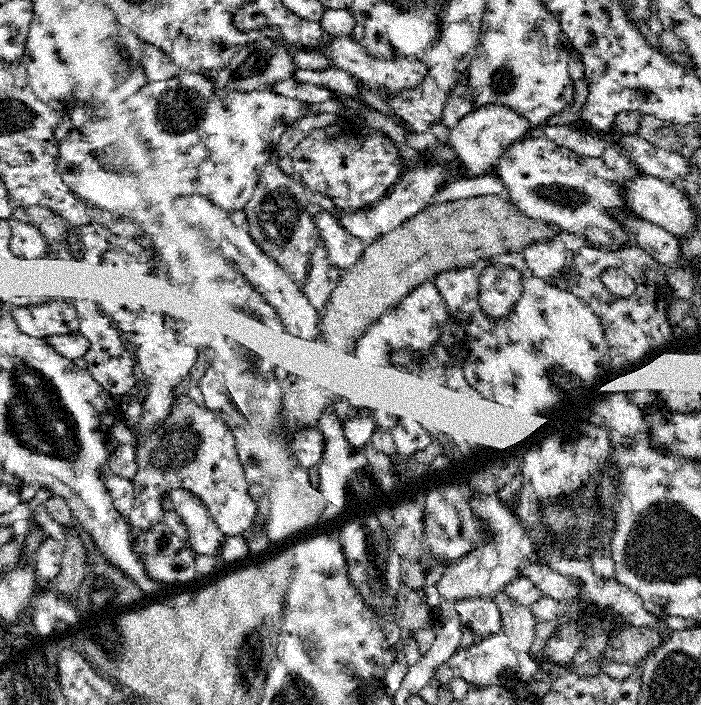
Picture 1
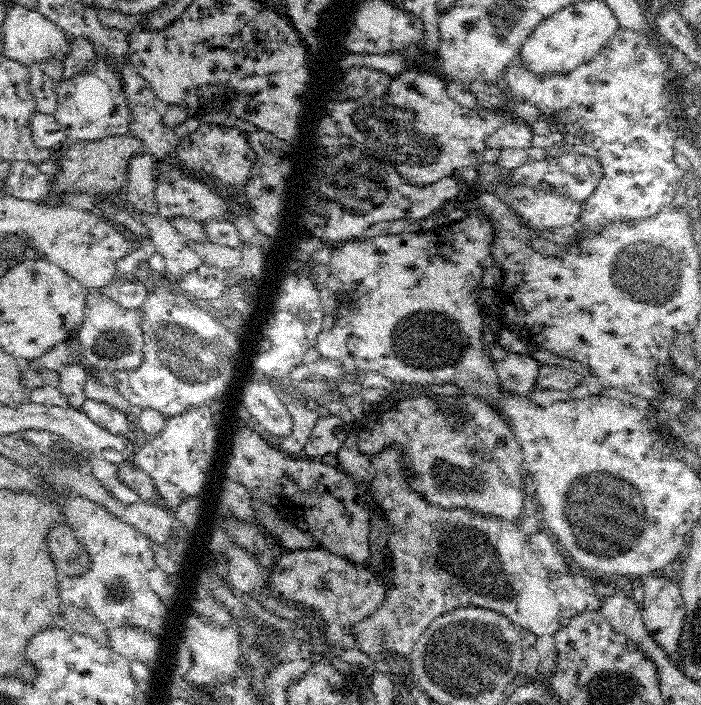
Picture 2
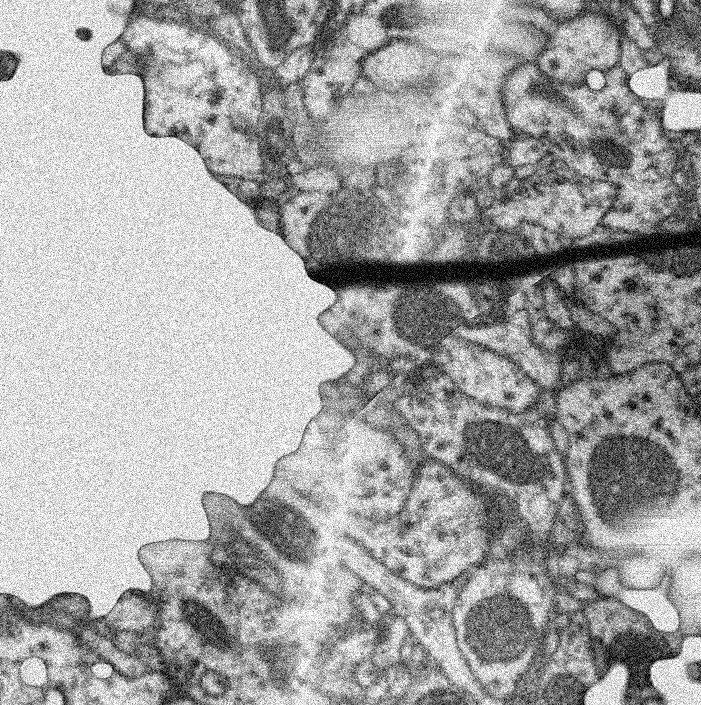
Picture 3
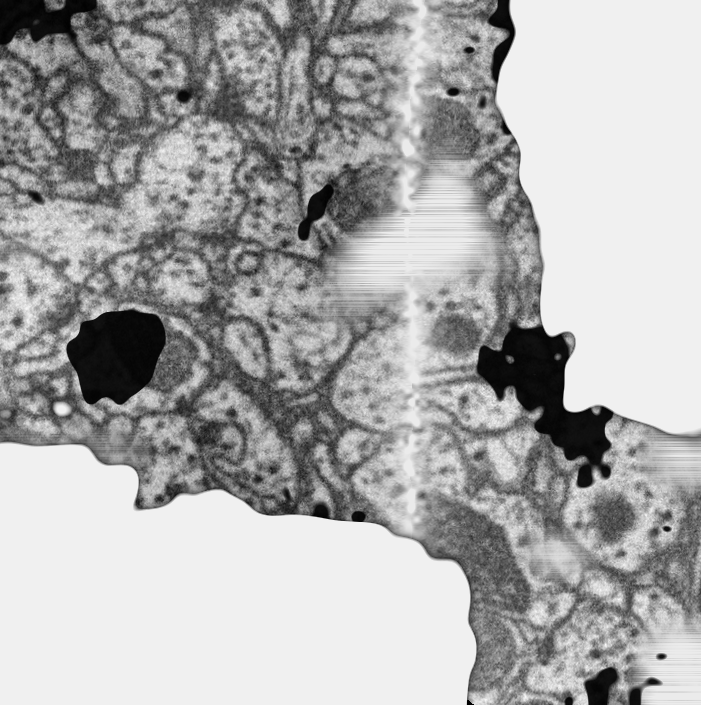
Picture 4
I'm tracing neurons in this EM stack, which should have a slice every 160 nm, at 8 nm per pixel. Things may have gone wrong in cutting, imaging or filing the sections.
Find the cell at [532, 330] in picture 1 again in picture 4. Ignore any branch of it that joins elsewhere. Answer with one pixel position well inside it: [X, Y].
[481, 406]

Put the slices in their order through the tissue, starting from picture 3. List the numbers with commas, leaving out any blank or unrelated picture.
3, 2, 4, 1

